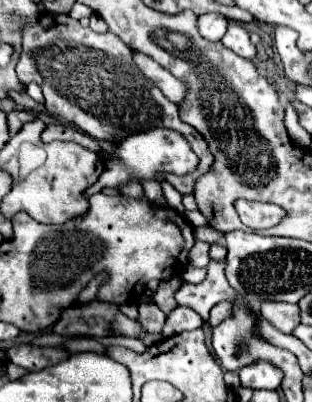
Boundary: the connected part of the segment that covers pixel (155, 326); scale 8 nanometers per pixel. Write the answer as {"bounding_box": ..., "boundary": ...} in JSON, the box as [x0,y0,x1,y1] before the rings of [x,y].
{"bounding_box":[137,304,165,334],"boundary":[[[139,304],[139,316],[137,316],[137,322],[141,324],[143,330],[147,330],[149,334],[155,334],[155,332],[161,332],[163,324],[165,324],[165,314],[153,304]]]}

